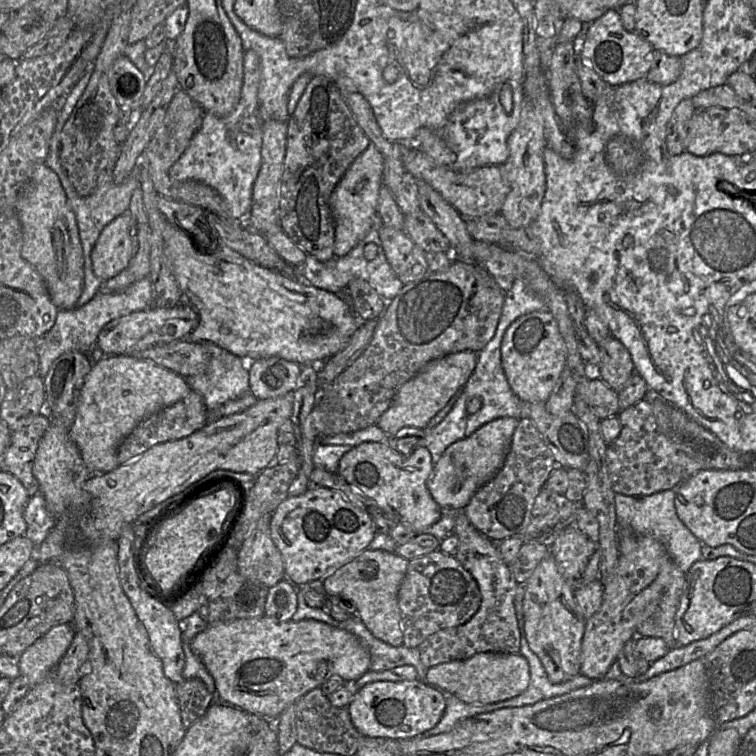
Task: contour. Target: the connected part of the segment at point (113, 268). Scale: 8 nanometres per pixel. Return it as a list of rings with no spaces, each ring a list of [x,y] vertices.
[[[129,212],[115,218],[103,228],[91,251],[93,273],[102,281],[113,278],[129,265],[131,221]]]

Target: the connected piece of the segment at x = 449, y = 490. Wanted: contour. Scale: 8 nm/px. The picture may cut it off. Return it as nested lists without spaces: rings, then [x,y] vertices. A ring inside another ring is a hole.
[[[513,417],[497,418],[444,451],[427,483],[431,496],[444,512],[463,510],[473,495],[503,468],[518,423],[519,419]]]

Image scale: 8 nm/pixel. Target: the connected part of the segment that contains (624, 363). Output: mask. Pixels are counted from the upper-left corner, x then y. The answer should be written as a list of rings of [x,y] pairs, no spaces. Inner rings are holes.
[[[613,335],[597,344],[601,355],[597,376],[618,392],[635,372],[631,355],[622,342]]]

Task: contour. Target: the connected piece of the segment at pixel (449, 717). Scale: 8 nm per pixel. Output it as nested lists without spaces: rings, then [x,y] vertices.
[[[440,691],[446,698],[446,707],[442,718],[432,729],[415,737],[431,737],[452,730],[458,723],[473,716],[490,713],[499,708],[498,703],[468,704],[453,695]]]

